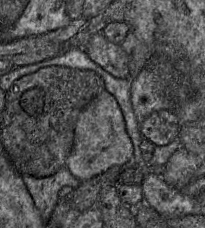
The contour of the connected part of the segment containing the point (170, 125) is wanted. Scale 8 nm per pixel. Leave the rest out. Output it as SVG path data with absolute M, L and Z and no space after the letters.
M169 110L155 111L140 124L142 136L156 146L172 142L178 136L179 128L177 115Z

